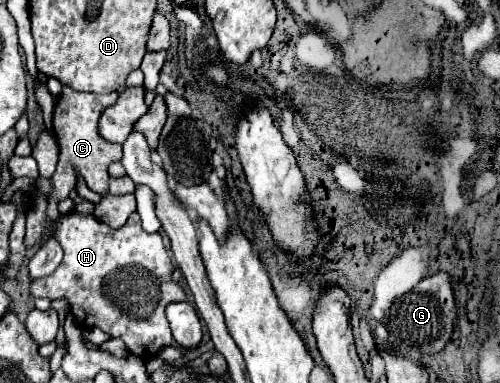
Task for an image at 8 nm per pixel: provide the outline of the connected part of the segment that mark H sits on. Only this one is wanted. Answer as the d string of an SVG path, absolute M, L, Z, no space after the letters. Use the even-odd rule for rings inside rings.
M34 190L34 204L26 218L24 244L34 246L50 232L58 238L64 250L62 264L54 274L32 282L34 298L70 298L72 314L80 328L98 326L100 330L120 338L130 354L154 356L158 350L172 344L172 334L164 308L170 302L186 300L182 286L172 282L172 262L164 248L162 236L148 234L142 228L138 212L128 222L114 230L90 214L70 214L58 222L46 220L46 200Z

